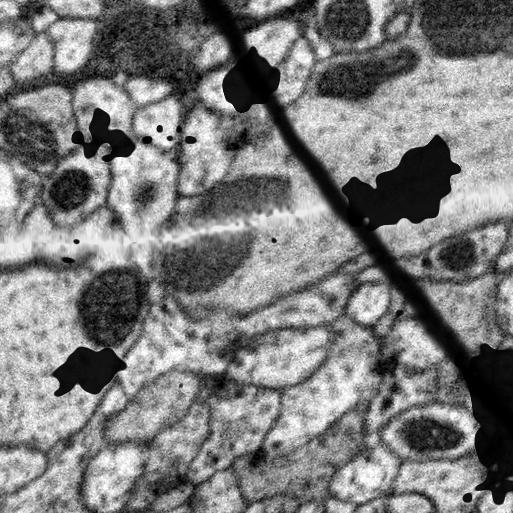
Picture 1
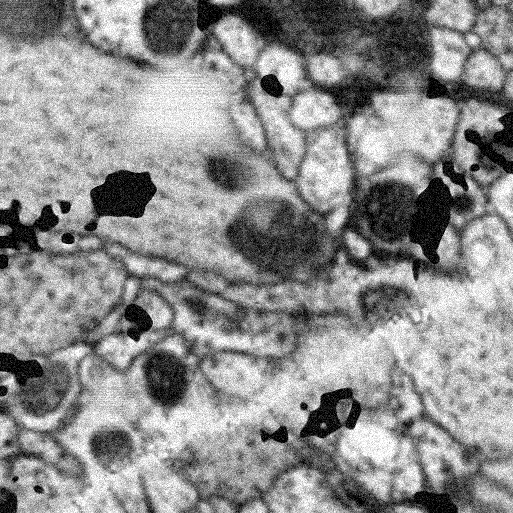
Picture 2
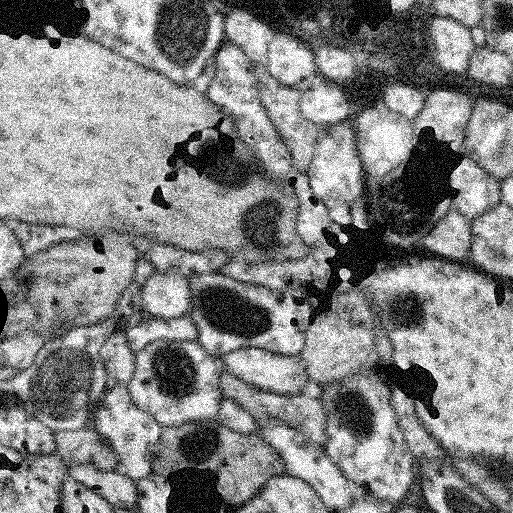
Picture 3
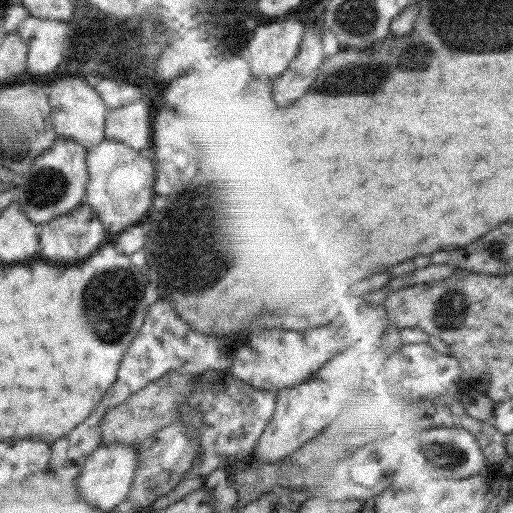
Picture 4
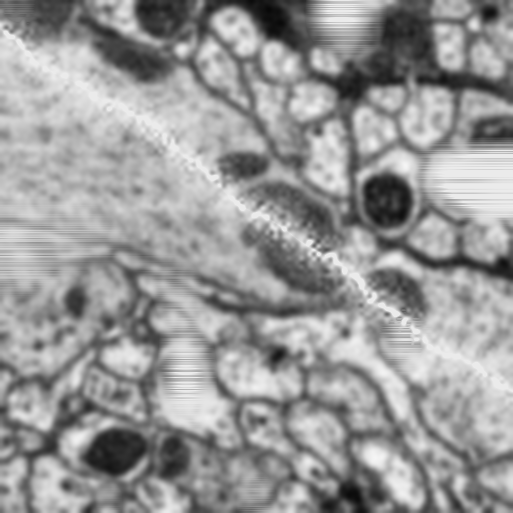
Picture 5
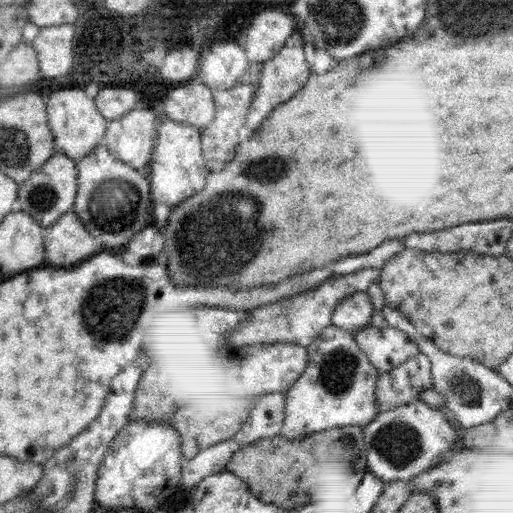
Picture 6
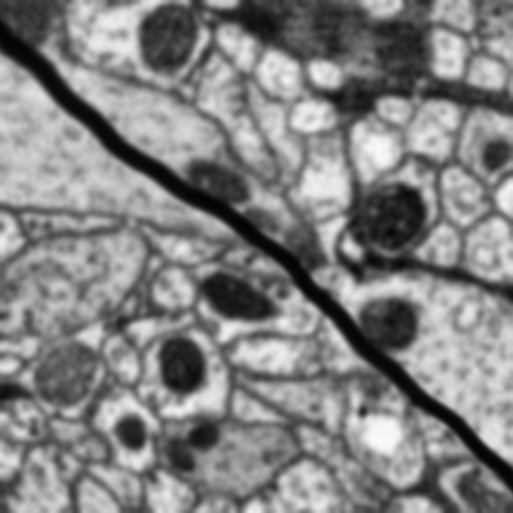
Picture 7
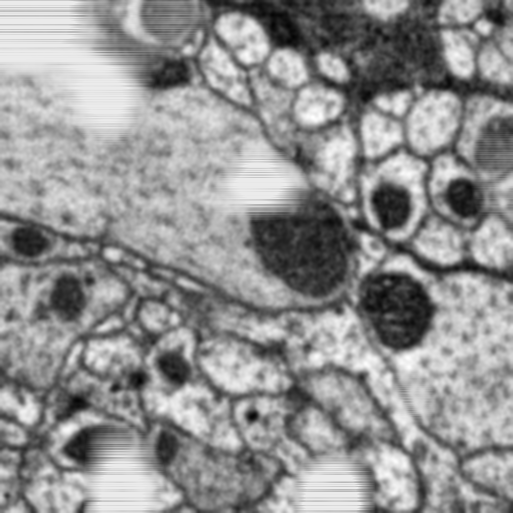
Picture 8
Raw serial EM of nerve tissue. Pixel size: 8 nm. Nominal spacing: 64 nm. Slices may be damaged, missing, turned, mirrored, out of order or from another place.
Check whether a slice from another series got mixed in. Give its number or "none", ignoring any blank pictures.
none

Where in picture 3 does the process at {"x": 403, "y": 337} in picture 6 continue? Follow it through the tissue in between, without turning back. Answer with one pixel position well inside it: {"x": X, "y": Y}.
{"x": 152, "y": 329}

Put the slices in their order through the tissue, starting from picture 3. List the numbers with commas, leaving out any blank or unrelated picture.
3, 7, 2, 6, 5, 8, 1, 4

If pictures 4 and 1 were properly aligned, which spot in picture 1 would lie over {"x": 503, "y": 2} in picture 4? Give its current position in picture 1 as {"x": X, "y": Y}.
{"x": 494, "y": 4}

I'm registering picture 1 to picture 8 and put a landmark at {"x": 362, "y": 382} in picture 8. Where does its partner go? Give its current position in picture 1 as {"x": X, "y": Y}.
{"x": 147, "y": 377}

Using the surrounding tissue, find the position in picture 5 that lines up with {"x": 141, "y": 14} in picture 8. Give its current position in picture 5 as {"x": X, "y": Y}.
{"x": 133, "y": 9}

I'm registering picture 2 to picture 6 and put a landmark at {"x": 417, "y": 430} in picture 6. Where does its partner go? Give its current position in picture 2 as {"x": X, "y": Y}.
{"x": 86, "y": 435}

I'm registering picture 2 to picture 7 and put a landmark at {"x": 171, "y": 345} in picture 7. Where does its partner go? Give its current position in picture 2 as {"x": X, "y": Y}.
{"x": 155, "y": 358}

